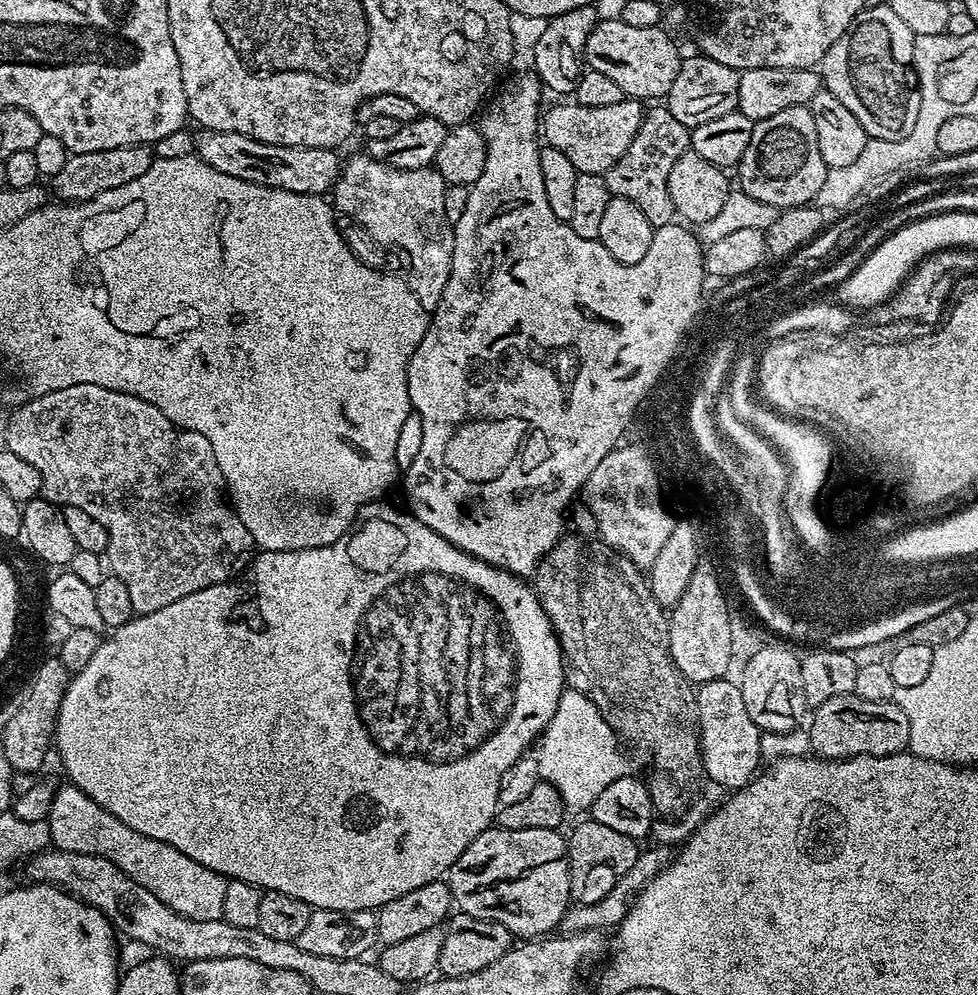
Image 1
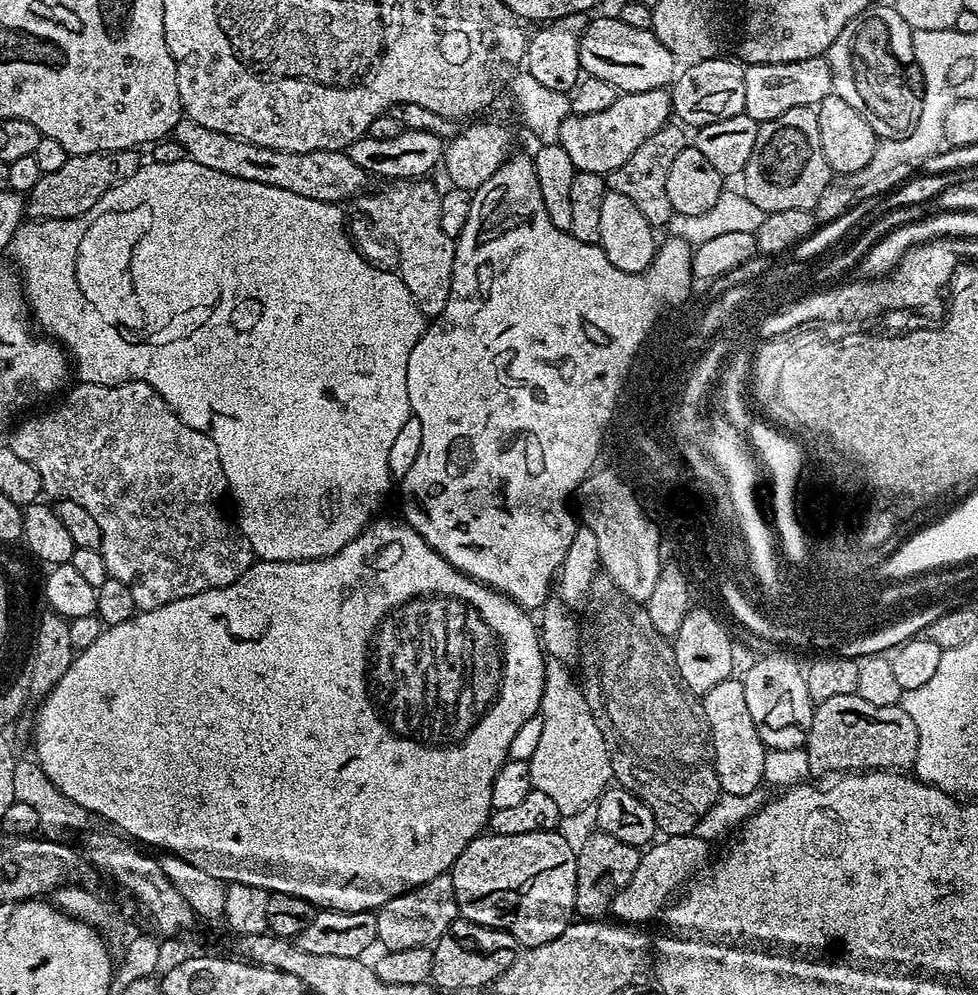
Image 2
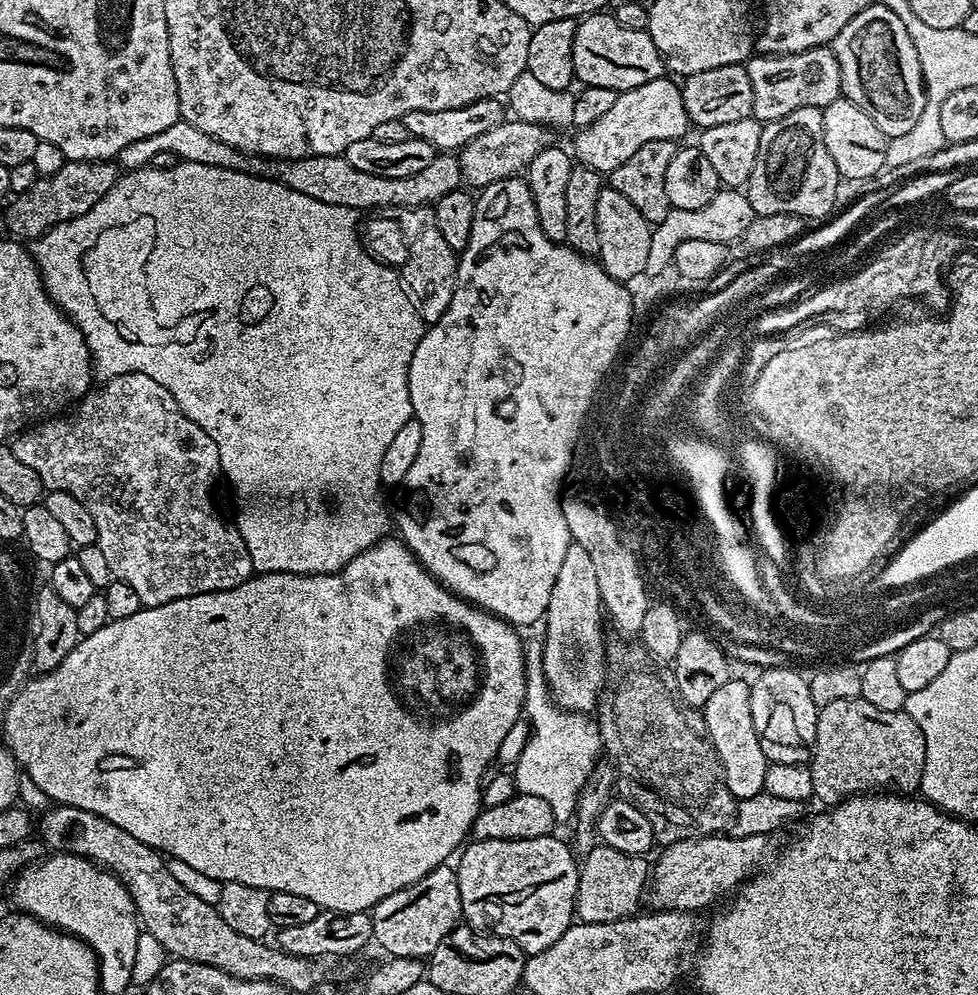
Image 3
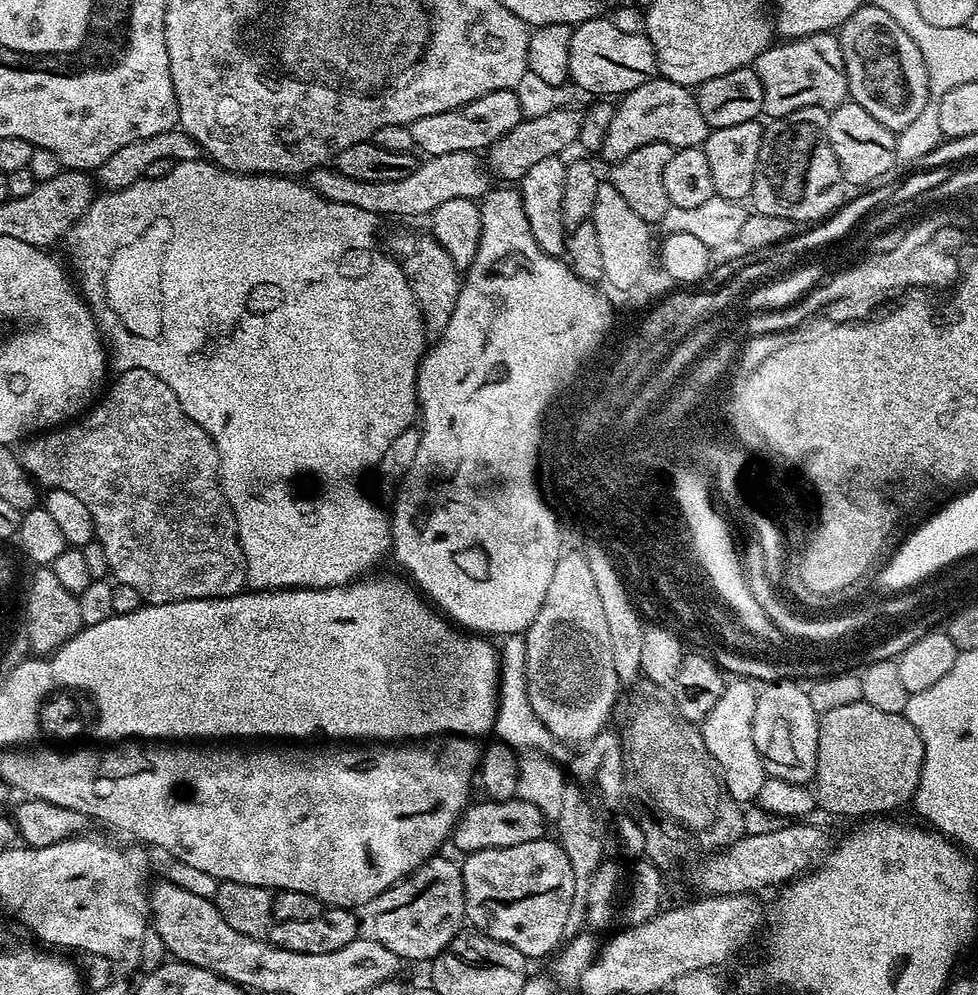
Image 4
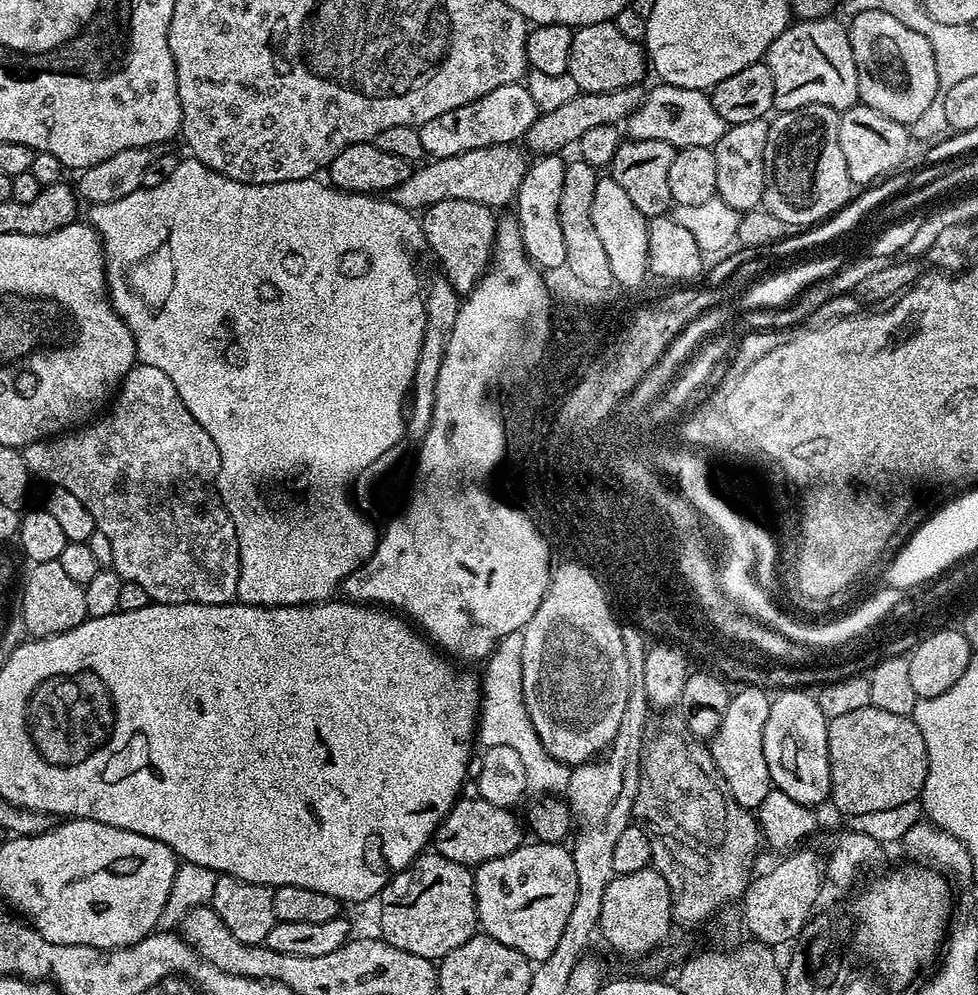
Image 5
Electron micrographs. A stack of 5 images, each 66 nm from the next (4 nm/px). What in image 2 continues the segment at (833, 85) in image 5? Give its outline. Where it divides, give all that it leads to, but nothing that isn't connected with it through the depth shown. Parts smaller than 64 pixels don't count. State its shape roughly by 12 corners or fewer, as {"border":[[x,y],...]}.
{"border":[[824,56],[745,67],[757,122],[833,95]]}

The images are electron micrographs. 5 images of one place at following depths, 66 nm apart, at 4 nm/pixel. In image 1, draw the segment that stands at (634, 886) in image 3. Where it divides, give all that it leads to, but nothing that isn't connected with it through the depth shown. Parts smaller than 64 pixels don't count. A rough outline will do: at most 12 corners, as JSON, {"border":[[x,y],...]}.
{"border":[[584,819],[566,836],[572,900],[593,904],[634,866],[637,841]]}

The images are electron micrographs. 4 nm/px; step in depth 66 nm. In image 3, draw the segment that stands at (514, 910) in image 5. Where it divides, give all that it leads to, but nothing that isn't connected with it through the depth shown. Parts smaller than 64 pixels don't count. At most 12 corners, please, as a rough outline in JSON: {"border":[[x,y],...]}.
{"border":[[553,834],[473,839],[467,927],[525,954],[574,923],[577,857]]}

